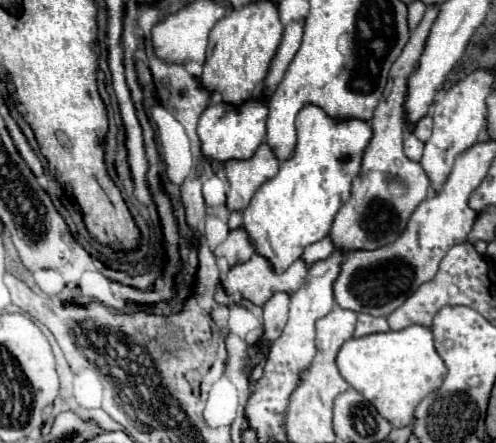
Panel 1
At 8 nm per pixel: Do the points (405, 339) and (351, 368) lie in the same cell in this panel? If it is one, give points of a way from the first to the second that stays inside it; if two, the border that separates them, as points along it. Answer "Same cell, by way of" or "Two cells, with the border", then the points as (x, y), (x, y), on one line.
Same cell, by way of (354, 372)

